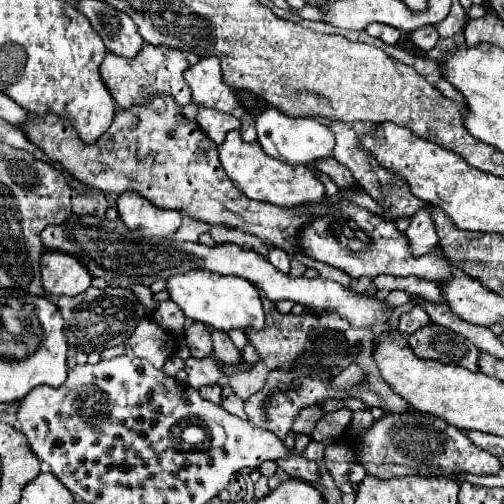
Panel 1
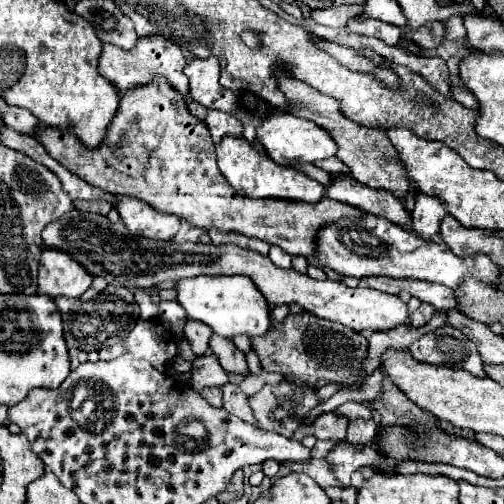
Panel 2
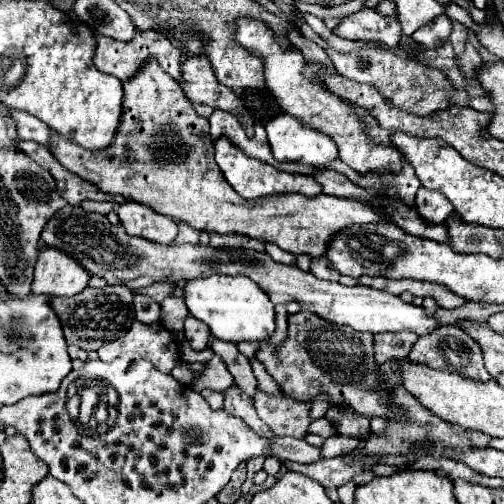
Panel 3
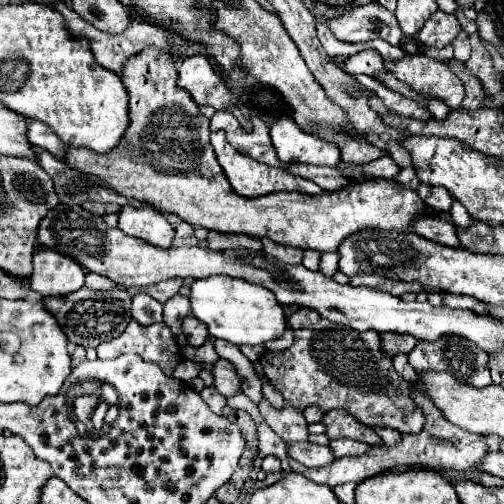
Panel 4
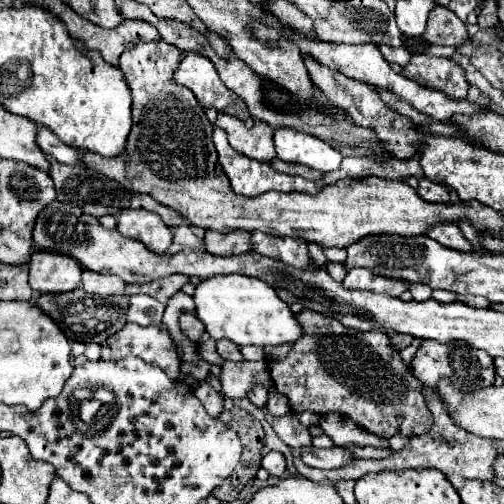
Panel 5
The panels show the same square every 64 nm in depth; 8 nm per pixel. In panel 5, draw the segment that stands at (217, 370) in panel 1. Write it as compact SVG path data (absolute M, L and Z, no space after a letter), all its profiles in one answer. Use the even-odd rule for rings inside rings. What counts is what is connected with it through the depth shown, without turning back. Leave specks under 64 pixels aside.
M226 360L222 364L222 392L224 396L230 396L234 400L246 398L248 392L256 386L270 388L272 378L268 372L268 364L264 360L260 362L230 362Z

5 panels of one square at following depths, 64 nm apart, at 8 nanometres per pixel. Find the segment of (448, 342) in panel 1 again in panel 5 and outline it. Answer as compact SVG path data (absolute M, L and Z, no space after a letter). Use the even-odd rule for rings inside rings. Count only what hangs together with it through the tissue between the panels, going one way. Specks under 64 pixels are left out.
M426 340L422 348L416 352L410 366L412 366L412 374L430 390L436 390L440 380L448 378L454 388L476 392L476 390L492 386L494 376L496 376L494 360L486 352L468 348L468 344L440 344L436 340Z

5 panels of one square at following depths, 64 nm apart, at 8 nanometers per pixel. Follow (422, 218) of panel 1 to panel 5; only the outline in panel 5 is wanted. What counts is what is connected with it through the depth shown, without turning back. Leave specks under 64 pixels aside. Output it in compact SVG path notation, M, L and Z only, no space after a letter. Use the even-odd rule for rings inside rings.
M428 178L420 180L420 186L418 186L418 194L420 198L428 200L428 202L442 202L442 204L448 204L450 202L450 192L446 186L442 184L436 184Z

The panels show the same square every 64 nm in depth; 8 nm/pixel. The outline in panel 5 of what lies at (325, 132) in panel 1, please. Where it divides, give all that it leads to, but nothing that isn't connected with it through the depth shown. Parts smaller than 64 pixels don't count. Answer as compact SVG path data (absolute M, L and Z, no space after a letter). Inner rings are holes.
M292 128L274 130L274 146L280 160L304 164L318 172L338 170L342 162L342 154L336 148L324 144L320 138L296 132Z

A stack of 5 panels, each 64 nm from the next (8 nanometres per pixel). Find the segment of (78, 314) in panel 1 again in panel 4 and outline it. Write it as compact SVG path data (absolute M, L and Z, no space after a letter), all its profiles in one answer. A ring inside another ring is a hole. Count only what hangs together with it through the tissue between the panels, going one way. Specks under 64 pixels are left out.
M80 288L66 296L48 296L42 302L46 310L58 320L66 338L84 348L96 348L100 342L120 336L124 328L128 326L128 322L132 320L130 318L130 296L126 290L120 290L120 288L108 290L108 292Z

